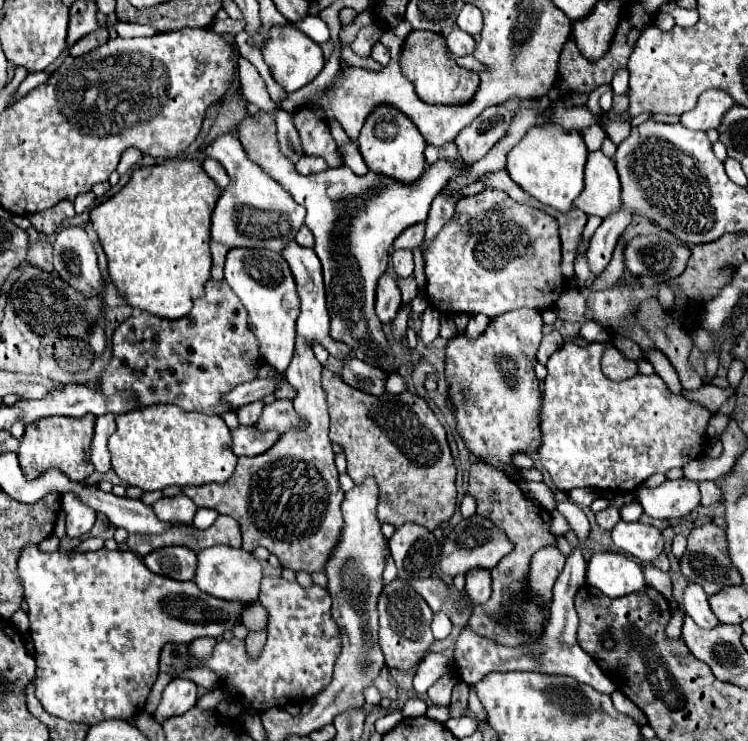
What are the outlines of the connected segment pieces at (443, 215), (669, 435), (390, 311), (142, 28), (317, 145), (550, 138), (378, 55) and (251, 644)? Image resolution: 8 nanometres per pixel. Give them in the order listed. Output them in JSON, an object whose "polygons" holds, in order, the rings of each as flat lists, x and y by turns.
{"polygons":[[[440,195,440,197,436,197,436,201,432,201,432,209,430,209,430,215,426,221,426,239,428,241,432,241,438,235,438,231,442,229,442,225,446,225,446,221,452,219,456,201,458,201,458,197,446,197,446,195]],[[568,343,564,347,560,347,546,363,548,375,544,379,544,405,542,405,542,445,540,445,540,465,550,473,554,485,568,493,574,487,594,487,594,489,612,489,612,491,634,491,638,485,642,485,650,475,654,473,666,473,674,467,684,467,688,461,698,459,704,453,704,445,708,441,706,437,706,425,712,417,712,413,702,407,696,401,688,401,684,395,676,395,670,389,666,389,664,381,654,373,654,375,634,375,626,381,610,381,604,377,602,369,600,369,600,357,602,357,604,345,602,343,590,343,588,347,580,347,574,343]],[[384,275,380,277,380,283,376,287,376,313,380,317,382,323,388,323,396,317,398,307,400,307,402,299,400,299,400,289,398,283,392,275]],[[115,13,107,15,107,26,114,26,117,33,121,37,151,37,158,35,160,32,156,31,150,25,139,25,136,23,123,23,118,20]],[[300,107,292,113,292,123,300,135,304,153,326,159,330,167,344,165,336,141,330,135,328,123,322,117,316,117,316,113,308,107]],[[534,125,508,153,506,171,526,193,530,193,542,205,568,211,572,209,572,201,584,189,586,155,586,143,580,133,560,133,560,129,552,129,550,125]],[[376,43,376,45,372,47,370,57,372,57,374,61,378,61,380,65,388,65,388,61,390,61,390,53,388,53,388,49,386,49,382,43]],[[266,631,248,633,248,637,244,639,246,649,248,649,248,657,260,657,260,653,252,653,252,651,260,651,264,647,264,641,266,641]]]}

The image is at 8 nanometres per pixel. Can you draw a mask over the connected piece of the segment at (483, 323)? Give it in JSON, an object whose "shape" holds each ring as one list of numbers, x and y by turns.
{"shape":[[472,315,472,317,470,317,470,321,468,321,466,335,468,335,470,339,476,339,480,333,484,333,484,331,486,331,488,323,490,323,490,319,488,319,488,317,484,317,484,315]]}

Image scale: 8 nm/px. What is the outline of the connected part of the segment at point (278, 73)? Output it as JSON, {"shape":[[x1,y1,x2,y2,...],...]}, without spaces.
{"shape":[[276,25,270,29,270,39,260,49,264,55,264,61,272,69,272,77,278,85,284,87,284,91,292,93,300,87,308,85,322,69,324,69,324,55,320,45,316,45,310,37,306,37,302,31,290,27,290,25]]}

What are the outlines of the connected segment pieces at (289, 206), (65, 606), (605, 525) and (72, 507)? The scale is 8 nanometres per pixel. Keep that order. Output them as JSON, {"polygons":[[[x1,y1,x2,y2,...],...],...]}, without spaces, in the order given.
{"polygons":[[[226,133,216,137,212,143,208,143,206,155,218,159,230,175,230,185,218,199,212,213,212,241,228,247,268,247,272,251,282,251,288,243,286,239,294,239,296,231,304,225,306,209,298,205,278,181,266,175,260,165,246,157,234,135]],[[26,545,20,559,18,559,18,575,24,583,24,599,28,603,28,617,30,617,30,635,36,647,34,659,36,659,36,675,32,679,34,687,36,687,36,699,42,703,42,707,60,719,66,721,76,721,76,723,86,723,86,725,94,725,106,719,130,719,134,715,138,715,146,703,146,697,158,677,158,653,166,643,192,643,194,639,200,637,220,637,224,633,224,629,232,629,240,623,242,613,246,609,244,603,230,603,218,597,212,597,208,593,202,593,192,581,184,583,184,581,174,581,168,577,160,577,156,573,152,573,150,569,146,569,144,561,132,553,132,551,108,551,108,549,100,549,96,553,42,553,38,549,38,545]],[[608,507,608,509,596,513,596,523,598,523,602,529,612,531,618,521,620,521,620,513,618,513,616,507]],[[72,493,62,495,62,507,66,509,66,537,82,537,92,529,96,521,94,509,80,503]]]}

